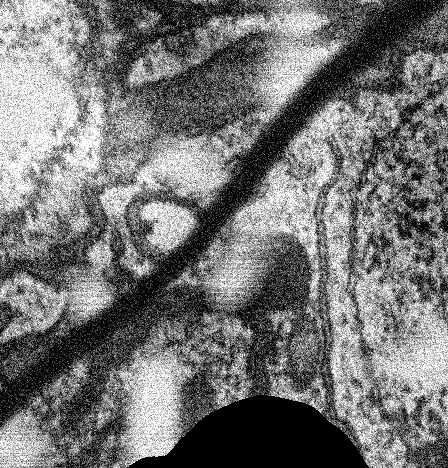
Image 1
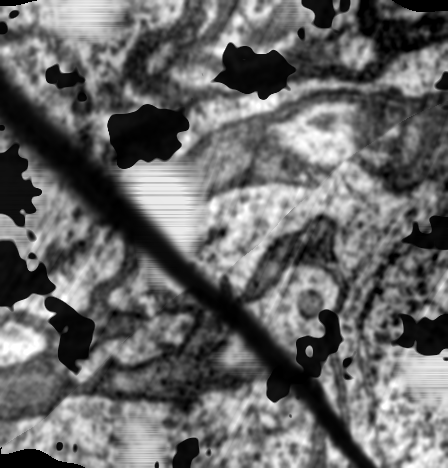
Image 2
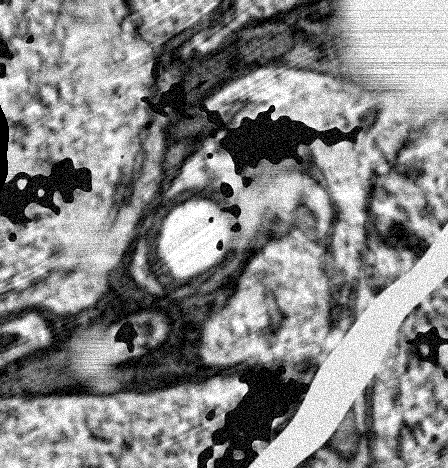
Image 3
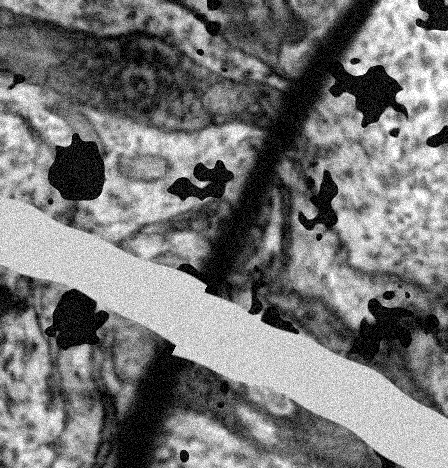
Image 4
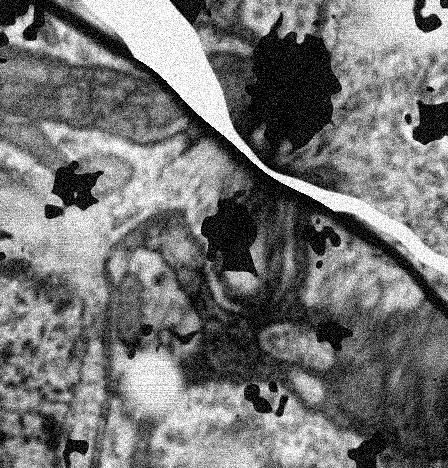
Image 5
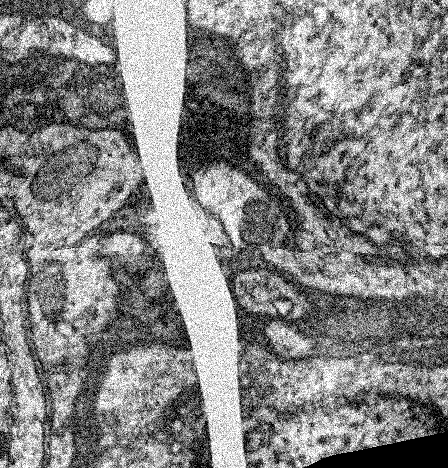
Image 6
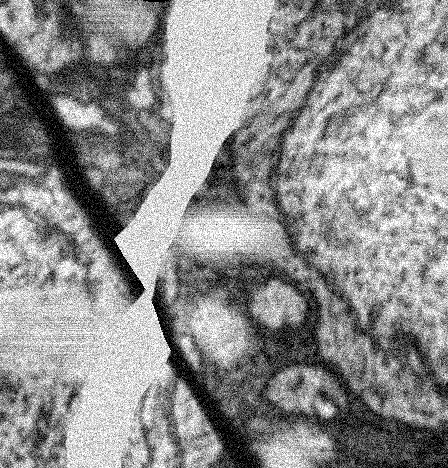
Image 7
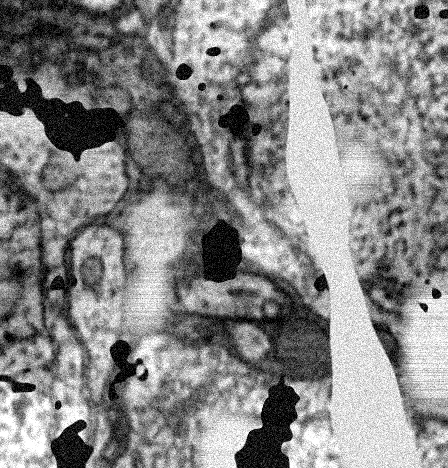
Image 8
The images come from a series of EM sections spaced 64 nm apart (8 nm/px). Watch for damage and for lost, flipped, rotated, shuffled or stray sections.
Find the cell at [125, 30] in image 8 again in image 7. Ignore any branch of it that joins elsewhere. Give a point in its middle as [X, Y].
[141, 95]

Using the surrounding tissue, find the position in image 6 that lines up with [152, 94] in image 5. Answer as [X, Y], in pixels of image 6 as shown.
[90, 76]

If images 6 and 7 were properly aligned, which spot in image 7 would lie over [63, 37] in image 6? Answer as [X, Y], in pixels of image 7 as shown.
[97, 118]

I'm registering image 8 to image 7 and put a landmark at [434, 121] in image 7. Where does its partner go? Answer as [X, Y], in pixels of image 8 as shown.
[435, 77]

